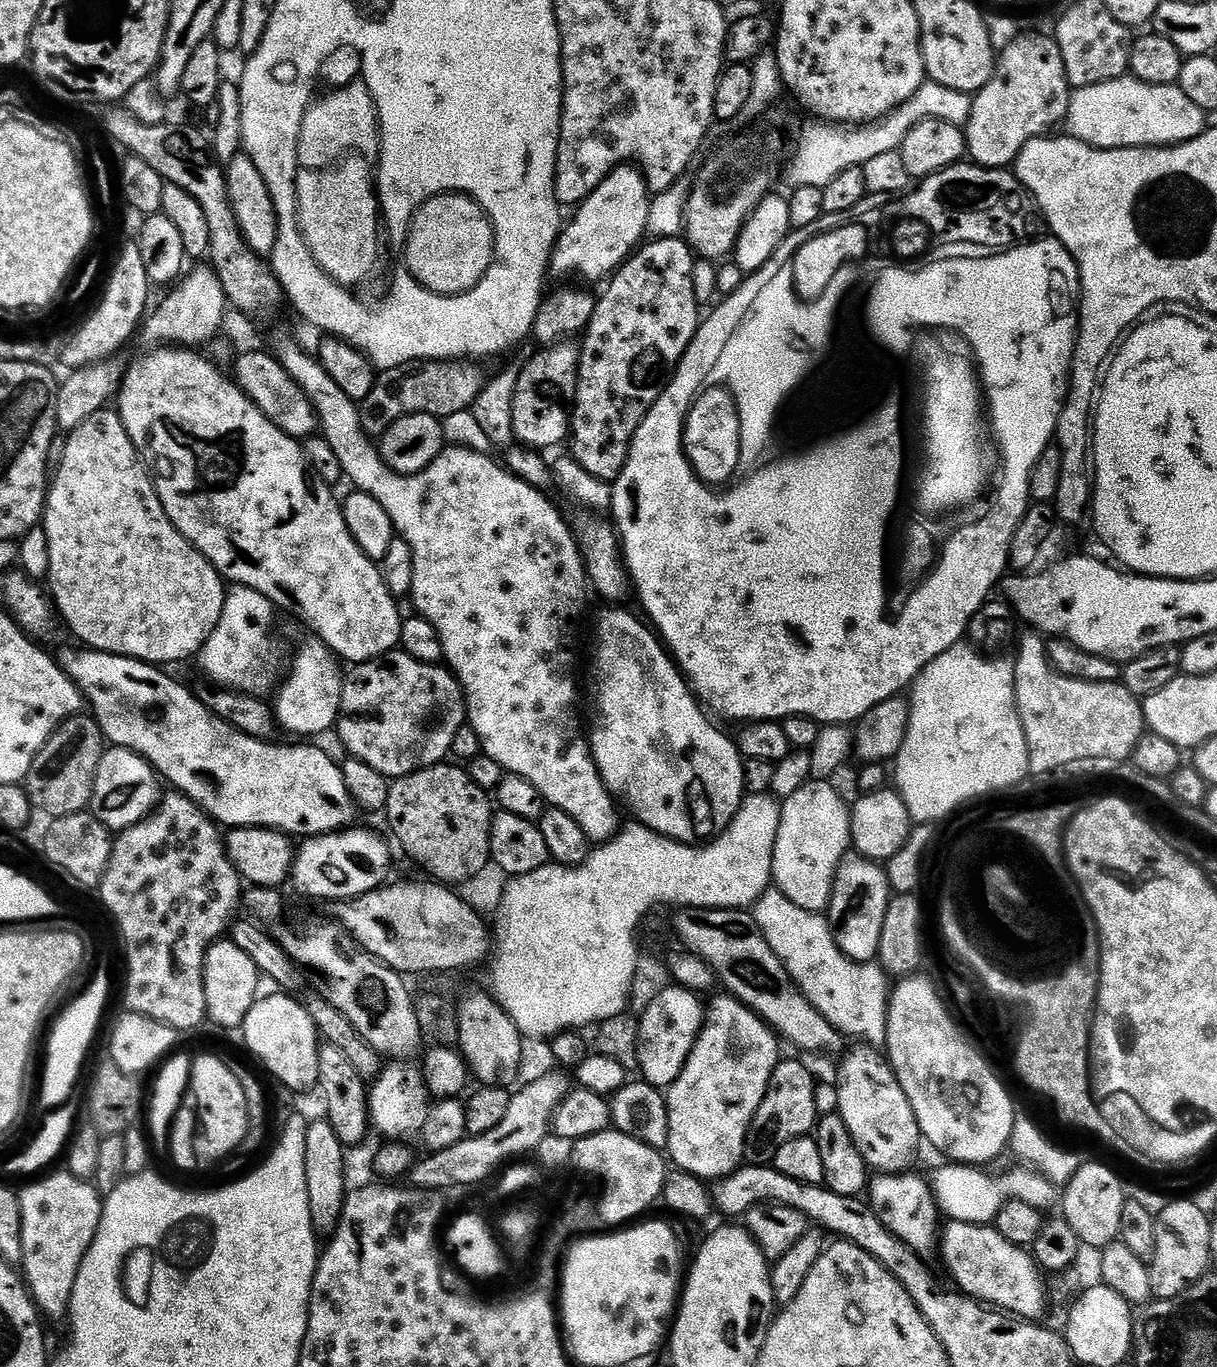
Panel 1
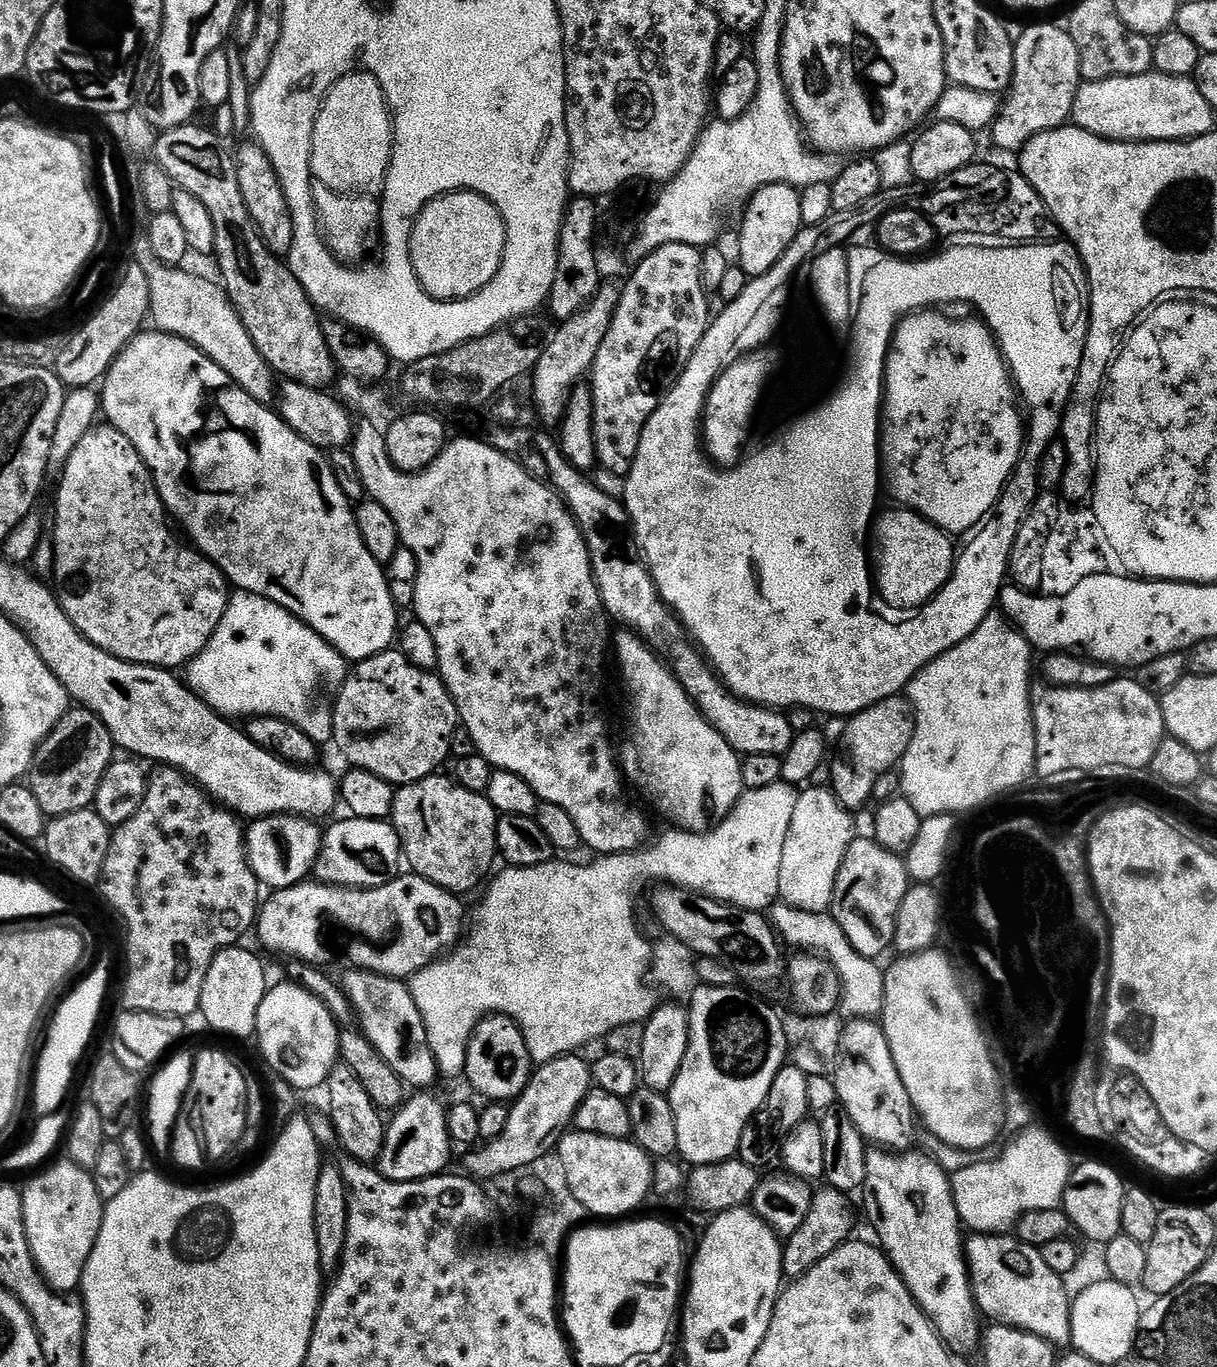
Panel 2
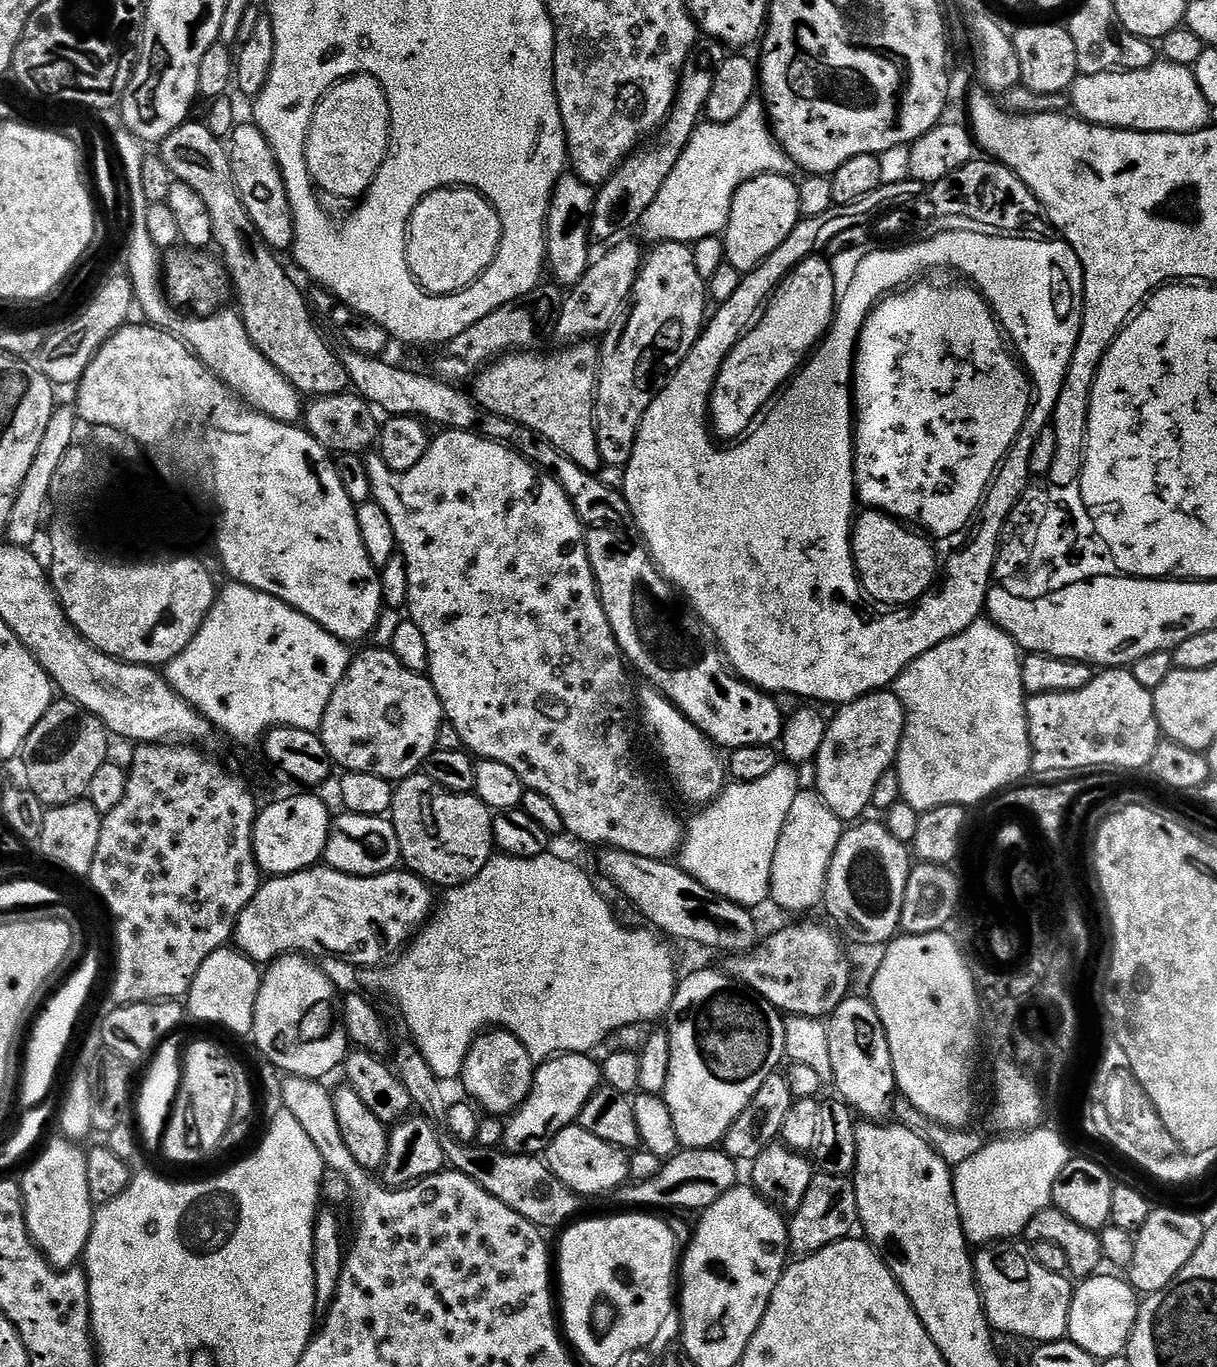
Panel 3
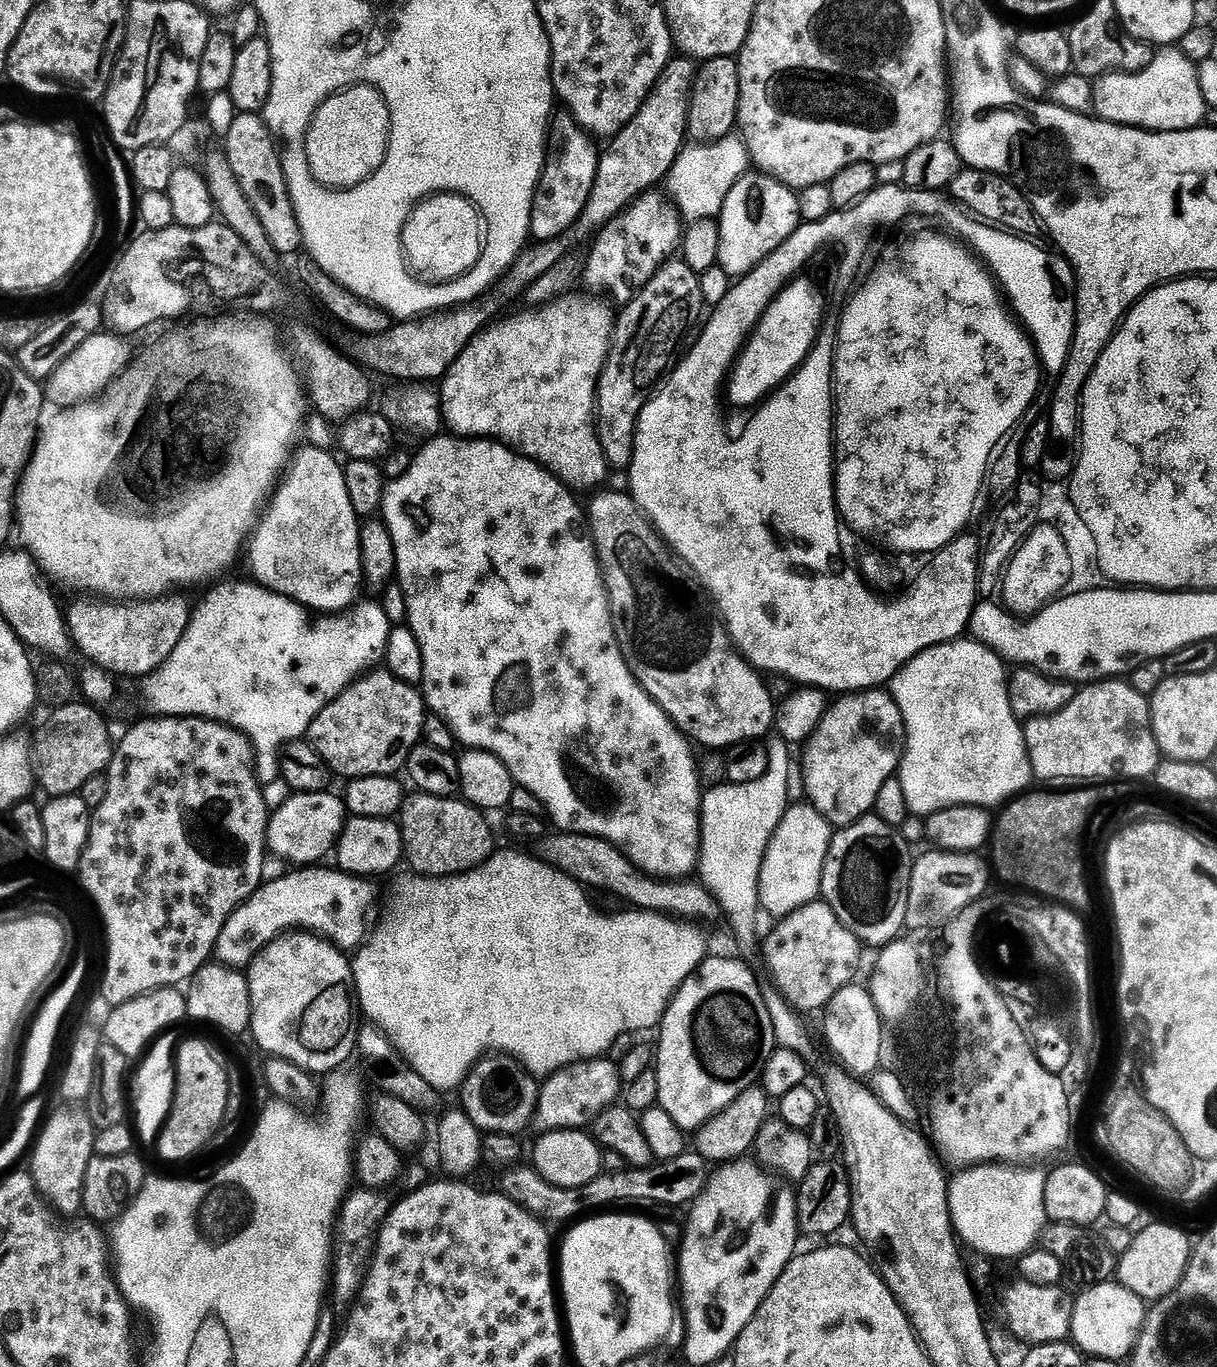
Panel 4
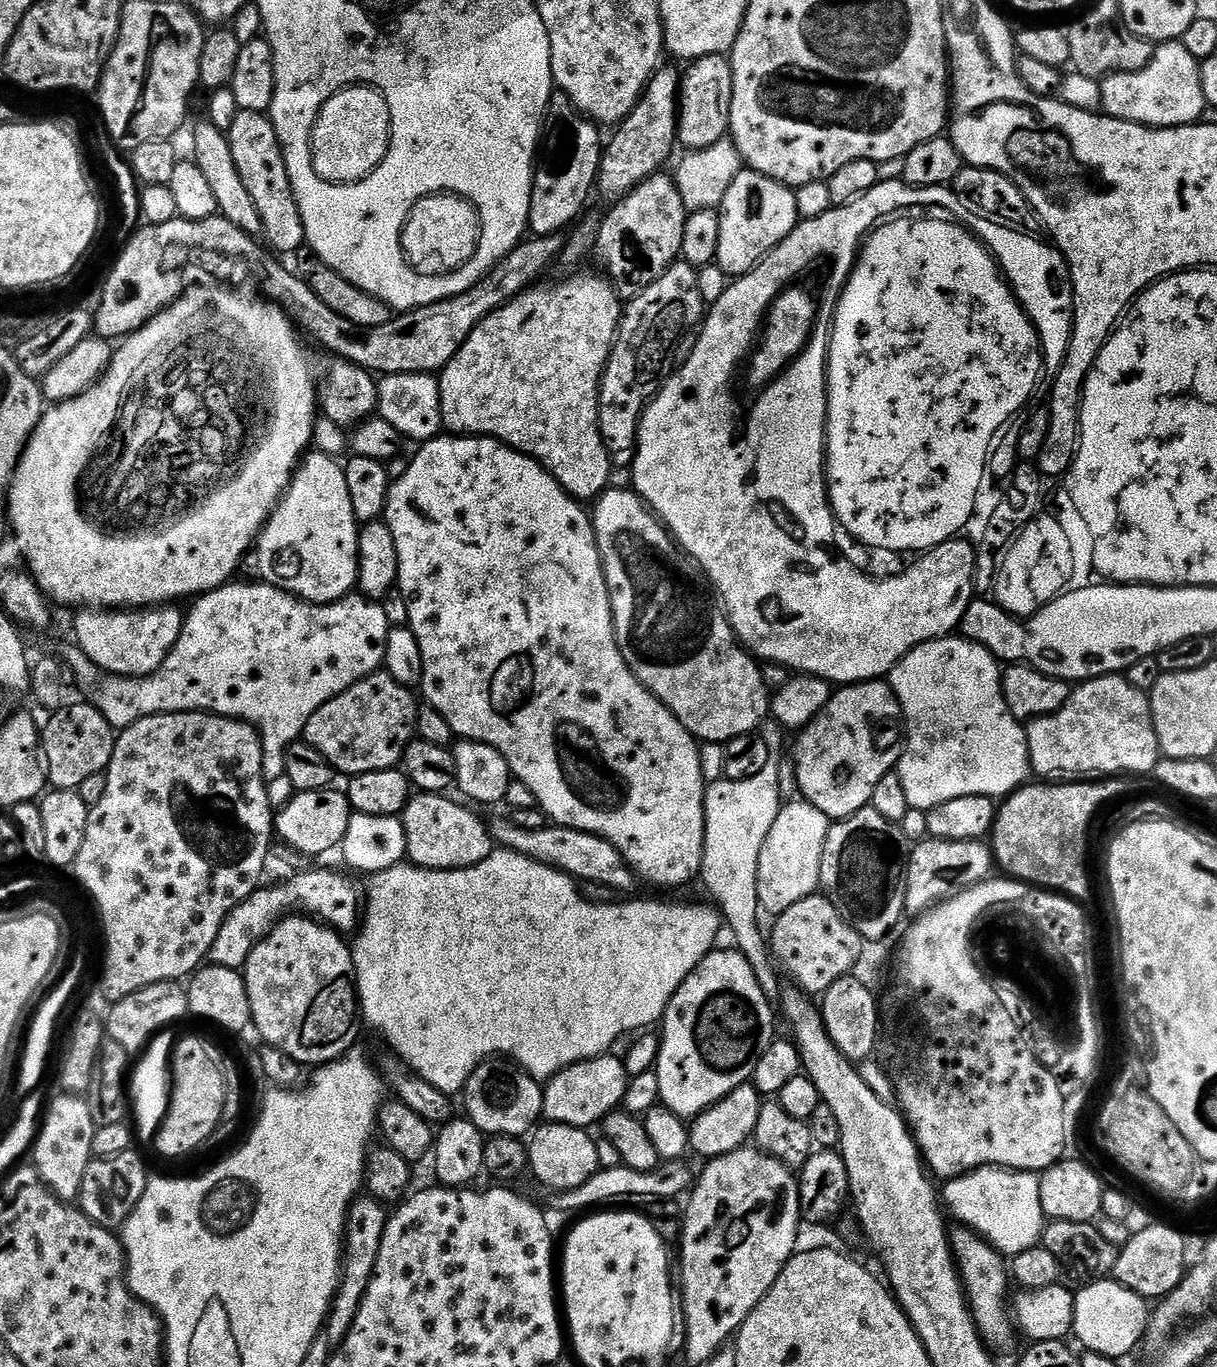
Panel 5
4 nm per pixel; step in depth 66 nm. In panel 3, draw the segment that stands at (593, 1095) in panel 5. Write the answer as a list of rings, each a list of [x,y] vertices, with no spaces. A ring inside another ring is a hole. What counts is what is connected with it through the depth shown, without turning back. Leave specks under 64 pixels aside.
[[[561,1053],[543,1061],[535,1069],[530,1094],[505,1123],[502,1143],[505,1151],[513,1155],[541,1155],[547,1151],[549,1140],[562,1129],[571,1127],[579,1119],[586,1102],[599,1091],[602,1084],[601,1065],[598,1062],[595,1063],[592,1058],[591,1055],[585,1053]]]

